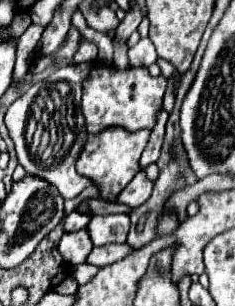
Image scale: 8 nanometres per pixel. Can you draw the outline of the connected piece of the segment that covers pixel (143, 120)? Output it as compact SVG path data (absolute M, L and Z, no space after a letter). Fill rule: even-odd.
M100 61L92 63L90 75L82 83L82 115L86 119L88 133L102 133L108 127L122 127L130 133L140 129L154 129L156 115L162 111L162 99L166 93L166 79L152 77L148 67L104 67Z

